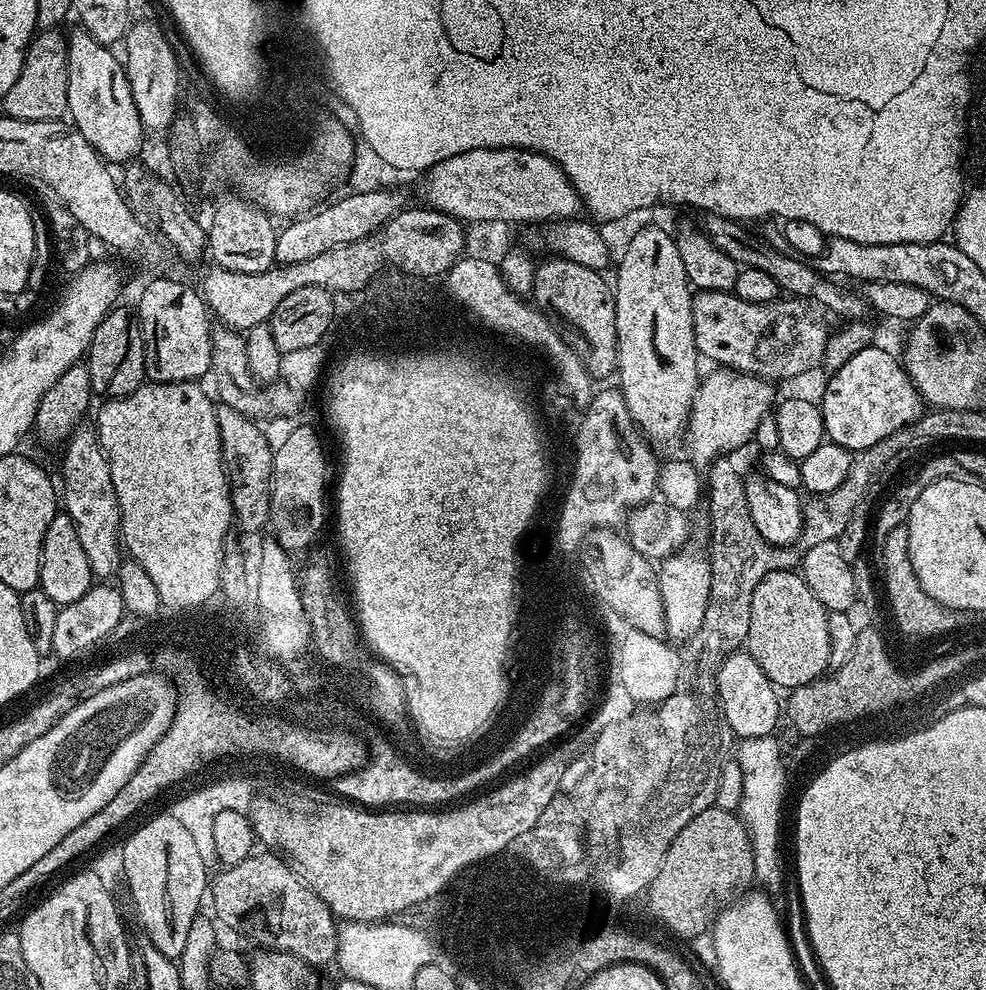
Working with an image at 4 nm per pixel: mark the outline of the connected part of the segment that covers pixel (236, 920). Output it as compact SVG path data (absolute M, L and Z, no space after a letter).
M259 854L247 856L242 862L221 867L219 869L221 872L211 877L210 904L212 900L212 908L216 911L215 919L220 924L222 922L226 927L257 940L263 949L288 952L309 966L328 963L331 965L336 959L338 946L337 917L326 906L326 902L322 902L322 898L316 896L310 885L302 879L299 871L287 859L276 854L264 855L268 856Z

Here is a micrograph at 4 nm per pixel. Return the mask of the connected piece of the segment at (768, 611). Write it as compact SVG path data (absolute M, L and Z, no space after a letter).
M769 570L762 582L754 586L746 651L762 666L766 678L770 678L777 689L791 690L811 684L830 668L832 648L828 618L829 613L822 602L814 598L814 590L806 586L799 571Z

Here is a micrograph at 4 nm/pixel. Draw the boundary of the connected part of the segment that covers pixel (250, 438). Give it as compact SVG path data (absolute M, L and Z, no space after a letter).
M224 403L216 404L216 417L218 418L218 430L220 431L220 449L222 450L222 458L224 459L224 471L228 473L228 486L230 489L230 495L232 497L232 514L237 525L241 524L248 532L260 532L263 528L269 527L272 519L272 507L270 506L270 498L272 497L272 471L274 470L274 458L273 448L270 446L270 442L267 441L264 428L261 427L255 419L243 416L238 410L228 408Z

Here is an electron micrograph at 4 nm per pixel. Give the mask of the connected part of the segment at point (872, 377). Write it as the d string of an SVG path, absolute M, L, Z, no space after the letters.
M879 346L858 350L842 370L831 373L827 379L824 397L818 400L824 431L831 443L853 454L882 442L882 438L894 434L894 430L910 426L926 411L903 363Z

